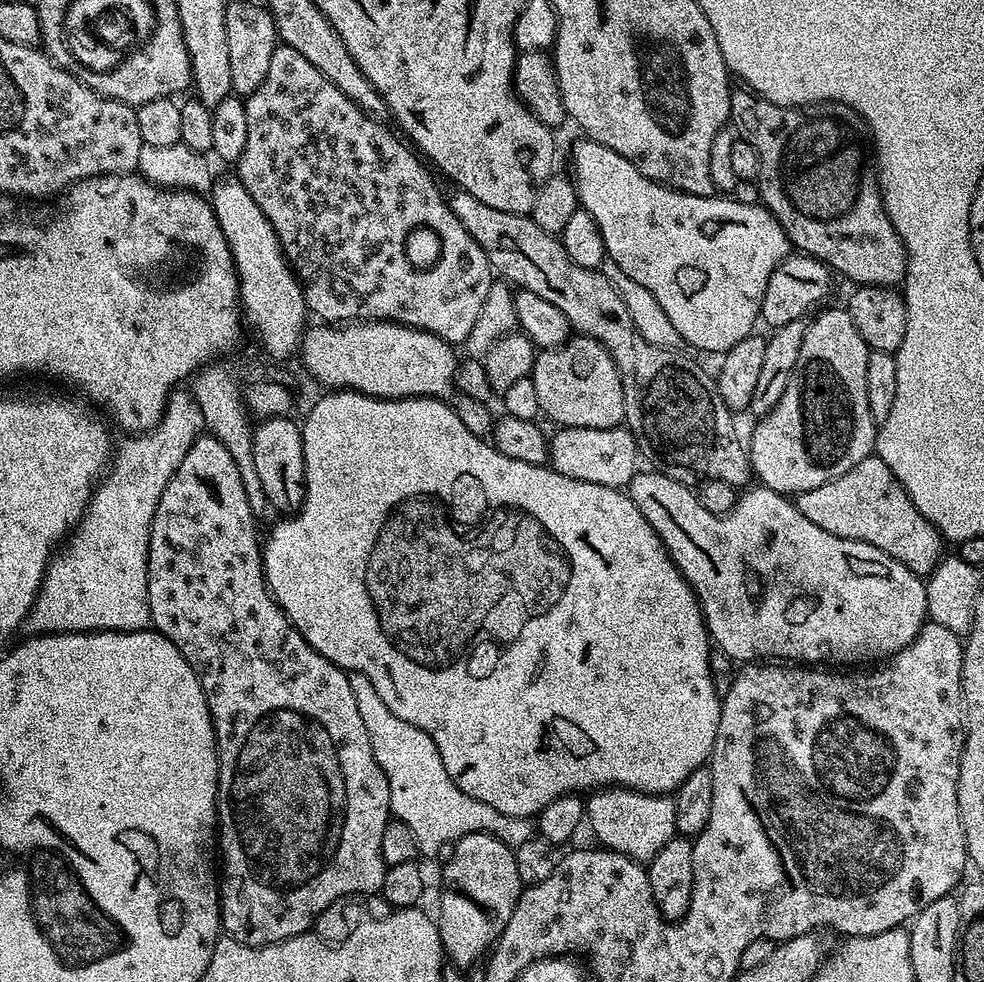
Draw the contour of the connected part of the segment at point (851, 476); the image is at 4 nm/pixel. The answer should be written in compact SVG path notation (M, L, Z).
M875 454L862 458L858 466L850 466L846 474L838 474L838 478L822 486L814 486L814 490L799 493L794 503L799 512L814 522L814 526L822 526L822 530L838 534L838 538L861 540L870 546L878 546L878 550L890 554L890 558L898 558L902 566L918 577L931 576L942 559L939 530L918 514L914 502L910 502L898 478L894 478L890 466Z

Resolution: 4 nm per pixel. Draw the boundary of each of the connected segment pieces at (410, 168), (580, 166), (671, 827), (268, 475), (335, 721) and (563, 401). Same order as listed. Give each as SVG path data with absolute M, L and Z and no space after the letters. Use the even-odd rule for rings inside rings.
M281 43L274 50L274 54L270 58L270 70L267 72L265 80L262 81L262 86L258 86L258 90L254 90L246 97L244 106L247 125L246 146L235 165L234 172L240 177L242 186L246 186L246 190L250 190L250 198L254 198L254 202L258 202L258 210L262 210L262 214L266 214L270 226L274 226L276 236L280 239L280 245L284 251L284 257L291 264L293 272L296 273L296 279L303 287L304 301L309 313L313 317L321 316L324 319L321 321L332 326L340 326L345 322L392 320L395 324L421 328L424 332L442 338L447 344L463 345L474 322L478 322L478 314L482 314L482 305L486 302L486 294L490 294L490 286L494 283L494 269L492 263L486 258L482 246L478 246L478 242L474 242L474 238L470 236L466 226L462 226L462 222L458 222L454 210L447 202L445 193L440 193L435 178L428 173L429 165L395 131L392 133L386 125L380 124L384 122L377 117L368 115L353 100L346 98L346 94L342 94L342 90L338 90L338 86L334 86L334 82L330 82L330 78L326 78L326 74L322 74L322 70L318 70L318 66L314 66L308 59L302 58L302 54L298 54L298 50L294 50L286 43ZM417 230L427 230L431 235L437 236L440 254L452 256L452 286L444 286L444 290L424 292L426 296L416 296L416 292L410 292L414 296L408 298L408 236L413 235Z
M580 138L580 141L572 148L570 175L576 186L576 197L580 200L580 207L591 214L594 222L598 222L598 230L602 234L607 259L618 262L618 266L622 266L623 272L630 274L630 278L634 278L634 282L638 282L638 286L646 286L646 290L650 290L650 294L654 294L654 298L658 298L658 306L662 306L662 310L666 310L666 318L670 318L674 330L678 330L681 341L685 345L693 344L694 347L701 348L704 352L723 354L730 350L730 346L742 342L742 338L753 335L755 328L752 327L760 320L762 298L766 294L766 282L770 282L770 274L774 274L777 266L790 254L786 230L782 230L778 218L774 218L774 214L770 214L768 208L761 203L747 204L738 202L734 198L725 198L720 194L695 196L677 192L674 188L667 188L666 185L660 184L656 180L646 178L646 174L642 174L629 160L622 158L622 154L614 154L614 150L610 150L610 146L602 146L587 138Z
M613 786L593 791L586 800L586 824L592 827L603 847L626 854L634 861L647 862L677 836L676 802L671 795L635 792L633 788Z
M269 416L261 419L253 431L255 469L269 505L276 507L280 514L295 513L304 502L304 451L300 429L301 425L288 416Z
M201 434L197 436L196 441L190 446L190 450L186 450L186 458L182 458L174 478L170 478L170 482L166 482L166 490L162 490L162 498L158 498L158 510L154 510L154 522L150 526L150 546L148 547L148 601L150 602L151 627L155 631L161 632L166 638L170 638L170 642L174 642L174 646L178 646L182 658L186 658L186 662L190 662L190 670L194 670L194 674L198 674L198 682L202 682L202 690L206 694L206 702L210 706L210 718L216 731L216 753L220 759L220 765L218 766L218 790L216 791L220 922L223 931L231 939L242 942L251 948L261 948L267 944L277 944L295 936L305 935L315 925L318 916L332 902L342 899L344 896L379 893L384 881L384 869L386 867L382 858L382 830L386 830L392 810L392 788L386 782L386 774L382 770L382 766L378 766L378 762L374 758L374 750L370 746L370 734L366 730L366 722L362 722L362 714L358 714L358 705L354 703L354 690L350 690L349 673L345 672L343 668L339 668L334 662L322 658L322 654L318 654L318 650L314 650L314 646L310 646L310 642L306 642L306 638L302 638L300 631L290 622L287 614L280 609L278 601L272 597L272 591L269 590L268 584L264 580L262 536L261 533L260 536L256 533L256 522L258 522L258 516L251 512L250 503L246 498L245 487L242 486L241 475L238 474L238 469L230 456L230 451L226 450L222 442L216 440L214 436Z
M573 335L556 348L537 351L532 381L541 413L563 427L619 428L624 424L622 378L614 358L593 336Z

